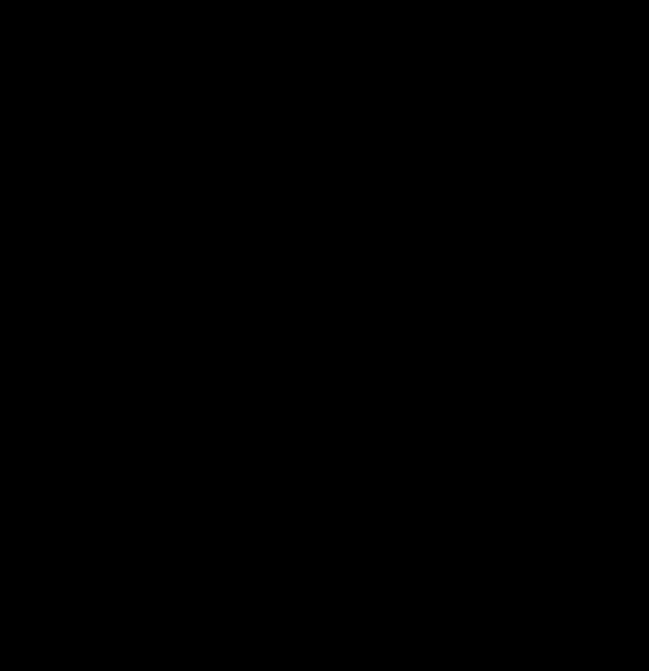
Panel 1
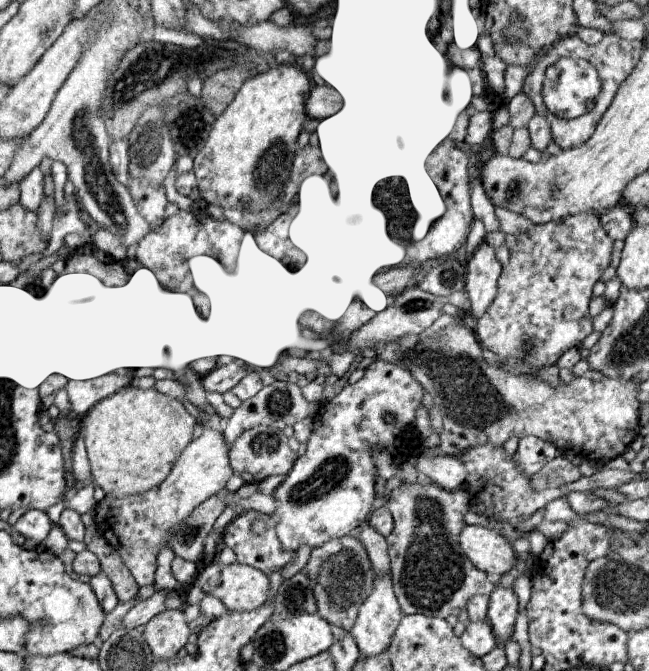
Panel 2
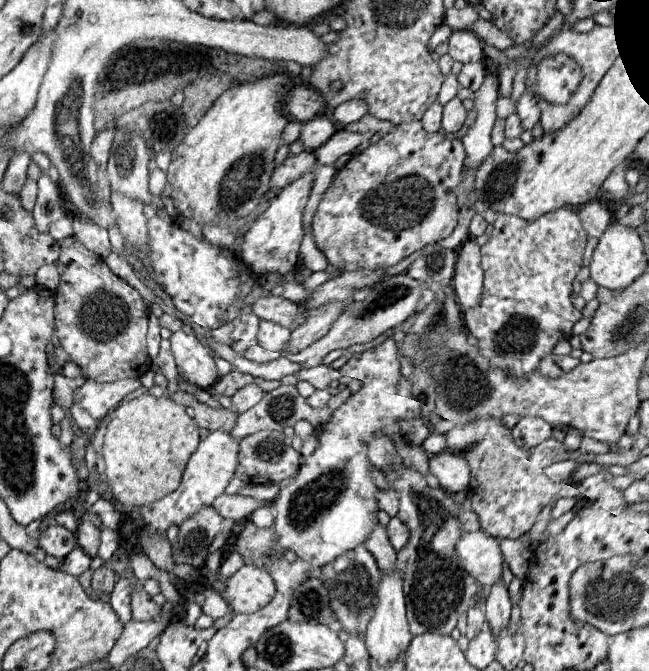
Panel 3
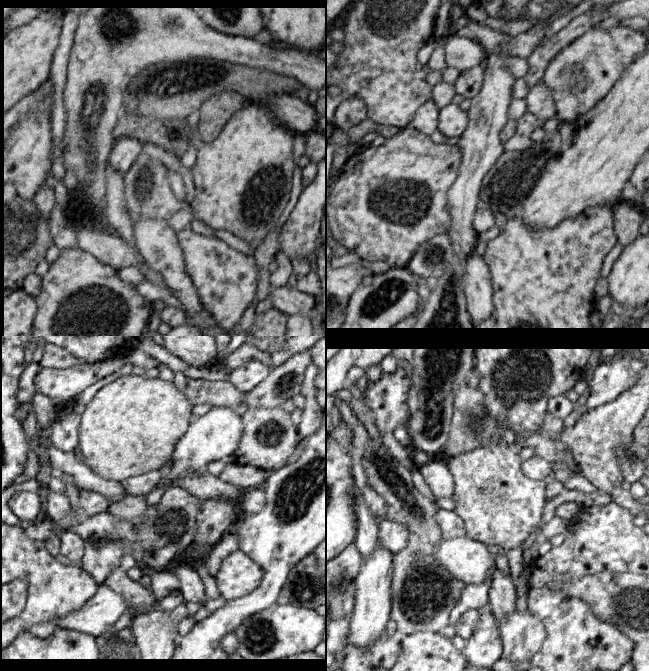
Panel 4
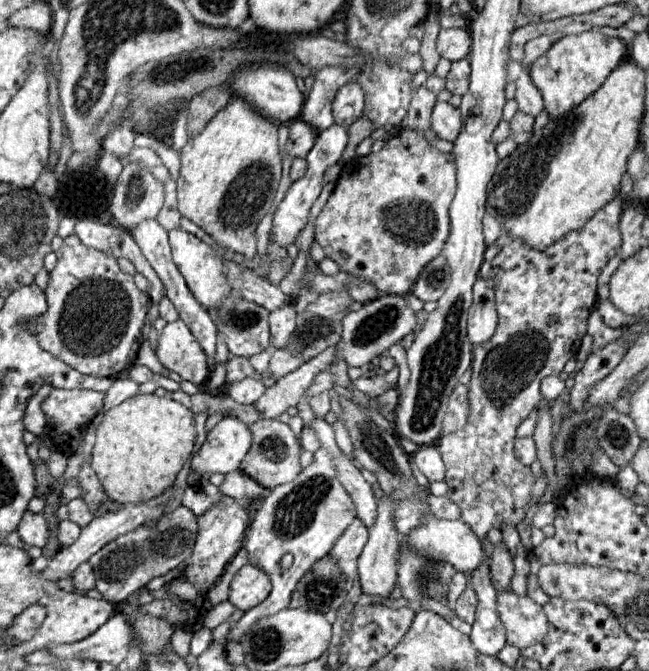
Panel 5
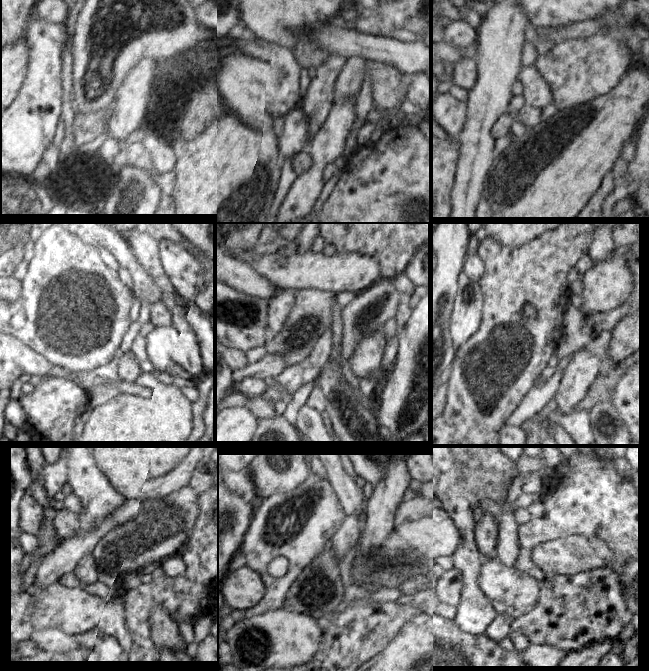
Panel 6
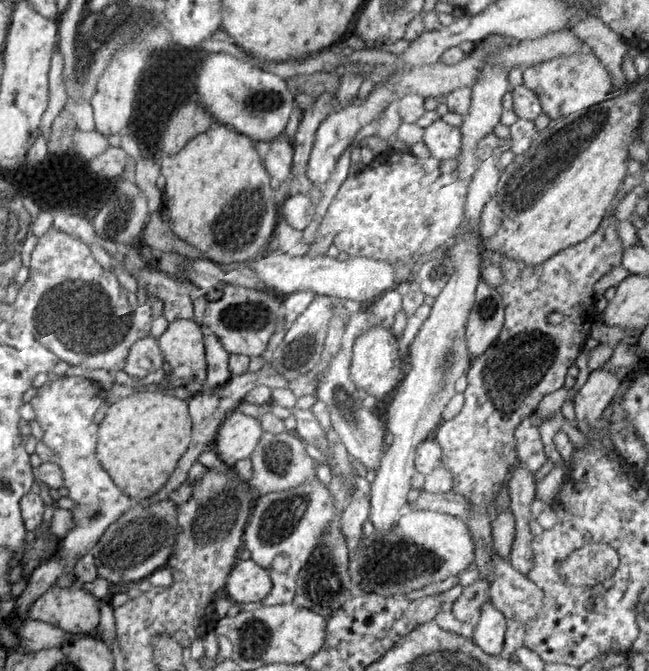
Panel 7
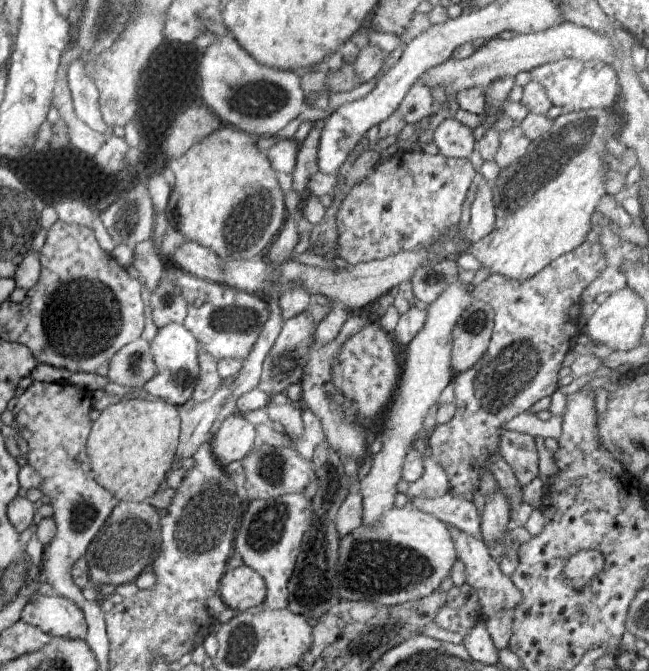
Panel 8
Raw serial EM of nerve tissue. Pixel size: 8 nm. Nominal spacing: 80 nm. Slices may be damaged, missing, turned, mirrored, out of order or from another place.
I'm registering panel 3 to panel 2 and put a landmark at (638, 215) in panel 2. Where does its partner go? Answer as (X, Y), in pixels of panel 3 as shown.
(613, 209)

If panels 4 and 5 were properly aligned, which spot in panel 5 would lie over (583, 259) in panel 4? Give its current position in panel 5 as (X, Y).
(588, 260)

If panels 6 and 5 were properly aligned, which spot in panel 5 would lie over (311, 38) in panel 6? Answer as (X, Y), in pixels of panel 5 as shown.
(308, 54)

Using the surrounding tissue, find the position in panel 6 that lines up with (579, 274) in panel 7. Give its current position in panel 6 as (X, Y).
(551, 268)

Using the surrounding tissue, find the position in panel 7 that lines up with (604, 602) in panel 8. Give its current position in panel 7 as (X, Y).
(613, 597)

